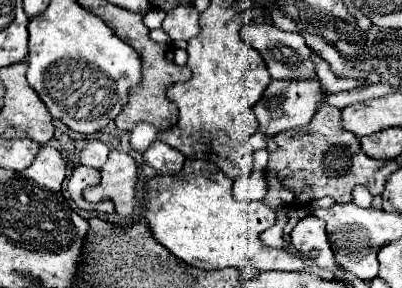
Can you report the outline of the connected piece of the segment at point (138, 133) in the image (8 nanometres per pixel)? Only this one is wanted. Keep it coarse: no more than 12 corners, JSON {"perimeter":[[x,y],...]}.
{"perimeter":[[151,123],[133,127],[131,149],[147,151],[159,141],[161,129]]}

